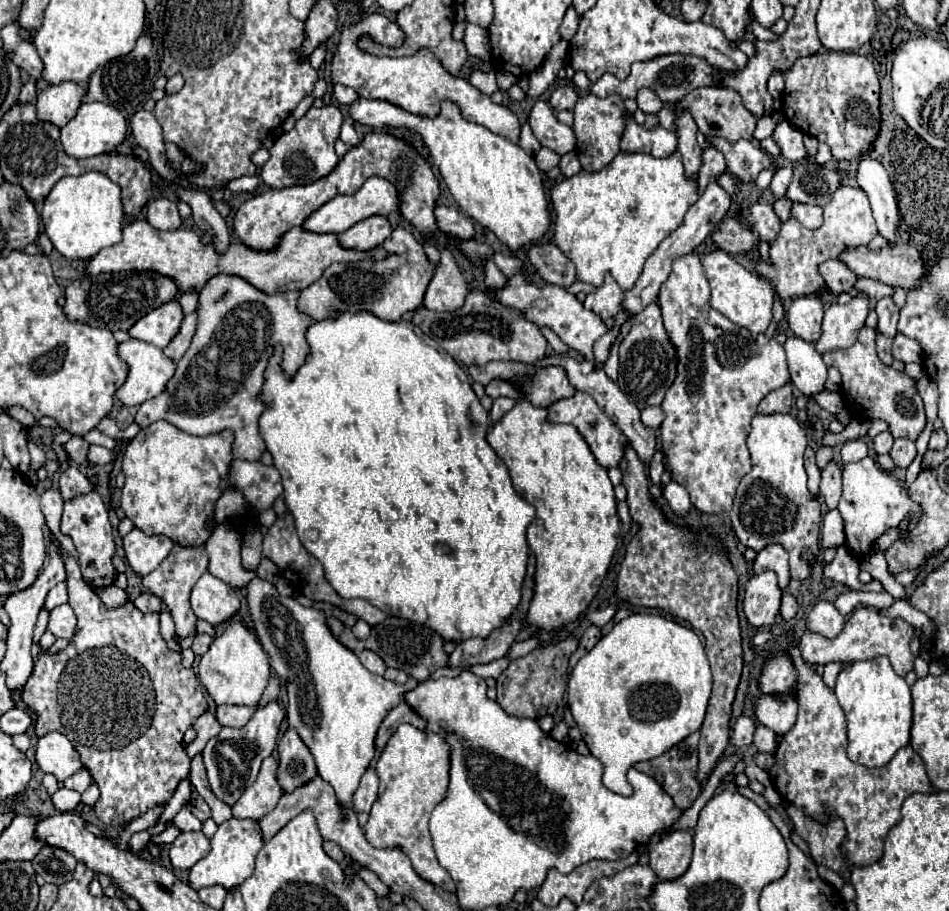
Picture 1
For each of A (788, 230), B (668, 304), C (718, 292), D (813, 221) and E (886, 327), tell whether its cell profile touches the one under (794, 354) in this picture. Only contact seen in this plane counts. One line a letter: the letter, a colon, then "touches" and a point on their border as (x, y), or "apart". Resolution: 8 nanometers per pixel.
A: apart
B: touches (787, 363)
C: apart
D: apart
E: apart

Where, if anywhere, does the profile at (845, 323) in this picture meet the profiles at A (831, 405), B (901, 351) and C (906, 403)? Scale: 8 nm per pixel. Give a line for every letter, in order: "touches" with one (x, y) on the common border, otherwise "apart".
A: apart
B: apart
C: touches (847, 346)

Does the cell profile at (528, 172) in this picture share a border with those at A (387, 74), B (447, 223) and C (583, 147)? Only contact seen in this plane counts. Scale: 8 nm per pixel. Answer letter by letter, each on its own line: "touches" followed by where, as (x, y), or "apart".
A: touches (440, 112)
B: touches (466, 215)
C: apart

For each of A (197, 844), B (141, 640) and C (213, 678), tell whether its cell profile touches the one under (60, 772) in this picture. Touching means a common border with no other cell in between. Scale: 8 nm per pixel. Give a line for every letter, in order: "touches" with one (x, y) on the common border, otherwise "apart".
A: apart
B: touches (69, 741)
C: apart

